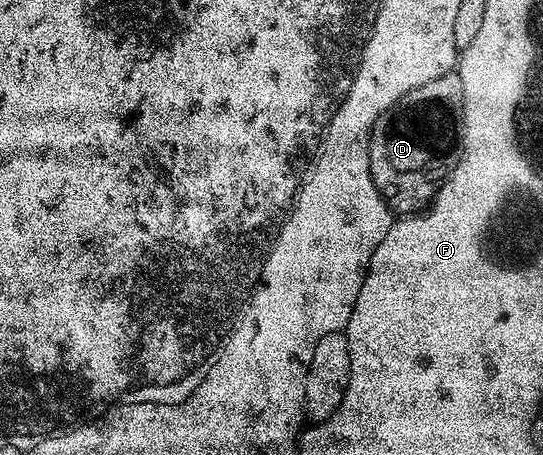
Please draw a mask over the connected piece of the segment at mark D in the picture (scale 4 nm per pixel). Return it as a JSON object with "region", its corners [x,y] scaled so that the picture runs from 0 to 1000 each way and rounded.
{"region":[[[842,158],[751,200],[692,264],[681,292],[681,376],[711,451],[733,475],[790,455],[851,341],[851,178]]]}

